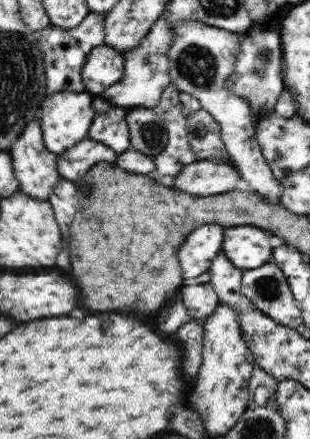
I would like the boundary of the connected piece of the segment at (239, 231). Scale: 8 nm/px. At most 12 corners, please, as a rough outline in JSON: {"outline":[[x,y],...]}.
{"outline":[[225,229],[221,251],[247,270],[272,261],[264,230]]}

